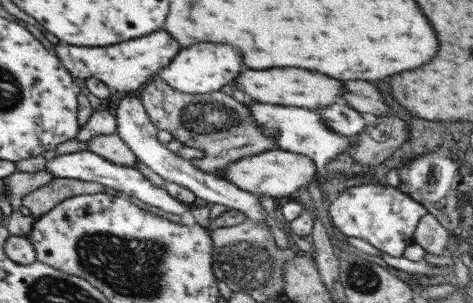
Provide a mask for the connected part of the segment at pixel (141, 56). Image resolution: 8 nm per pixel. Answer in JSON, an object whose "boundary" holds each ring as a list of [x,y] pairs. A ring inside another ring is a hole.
{"boundary":[[[157,30],[142,38],[135,38],[117,45],[105,47],[85,47],[60,44],[55,46],[56,55],[61,64],[79,80],[99,78],[109,88],[119,92],[137,93],[151,80],[153,74],[167,66],[180,52],[179,43],[169,35],[169,32]]]}

